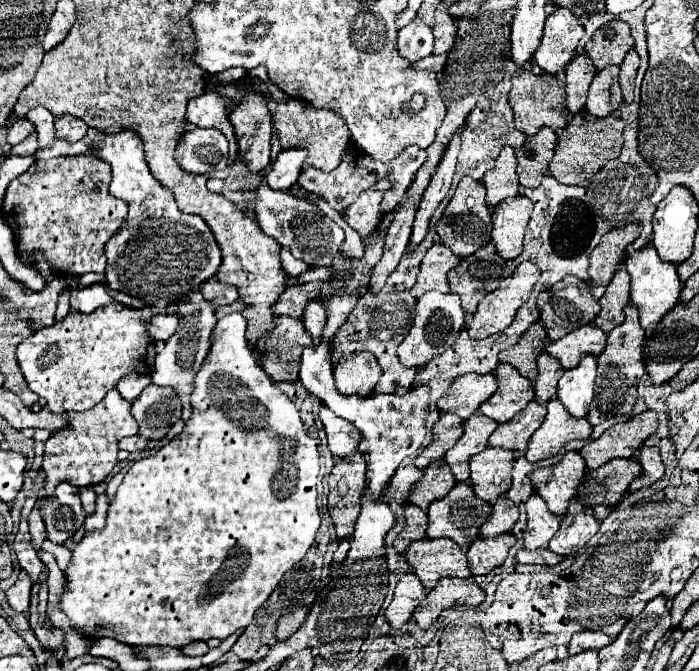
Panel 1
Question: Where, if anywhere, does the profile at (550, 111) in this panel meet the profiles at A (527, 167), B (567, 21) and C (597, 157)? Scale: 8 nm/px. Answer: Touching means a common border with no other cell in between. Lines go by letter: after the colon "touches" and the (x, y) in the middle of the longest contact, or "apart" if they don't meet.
A: touches (540, 128)
B: touches (552, 73)
C: touches (564, 126)

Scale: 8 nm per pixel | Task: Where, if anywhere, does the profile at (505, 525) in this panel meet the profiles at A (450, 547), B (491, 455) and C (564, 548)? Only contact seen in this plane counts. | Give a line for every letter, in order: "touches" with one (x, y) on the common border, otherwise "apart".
A: apart
B: touches (497, 497)
C: apart

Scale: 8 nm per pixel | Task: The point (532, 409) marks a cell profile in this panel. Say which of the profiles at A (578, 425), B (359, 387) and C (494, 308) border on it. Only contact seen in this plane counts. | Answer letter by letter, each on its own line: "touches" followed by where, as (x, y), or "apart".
A: touches (537, 427)
B: apart
C: apart

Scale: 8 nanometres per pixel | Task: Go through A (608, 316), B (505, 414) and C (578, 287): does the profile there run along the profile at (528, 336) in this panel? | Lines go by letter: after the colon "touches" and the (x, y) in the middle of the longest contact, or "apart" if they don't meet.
A: apart
B: touches (517, 370)
C: touches (544, 330)

